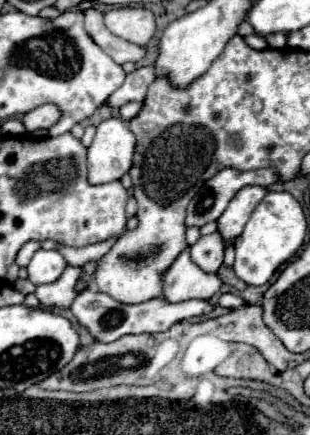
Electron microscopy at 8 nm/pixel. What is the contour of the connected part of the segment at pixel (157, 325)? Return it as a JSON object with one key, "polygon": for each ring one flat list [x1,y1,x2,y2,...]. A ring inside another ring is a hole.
{"polygon":[[86,289,86,291,78,293,78,297,74,299,70,309,76,315,76,319,96,337,96,341,110,343,110,341,116,341,116,339,120,339,122,335,128,335,128,333,158,333,158,331,166,331,178,321,200,317,200,315,208,315,210,311,214,311,214,307,216,305,212,305,206,299,190,299,190,301,170,303,164,297,150,299,150,301,138,303,138,305,124,305,124,303,112,299,106,293]]}

